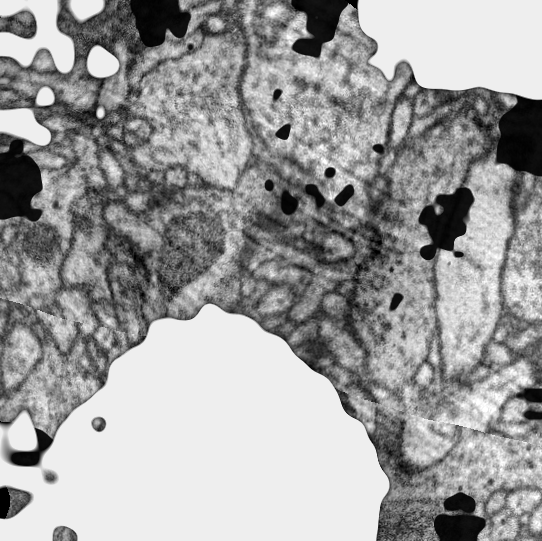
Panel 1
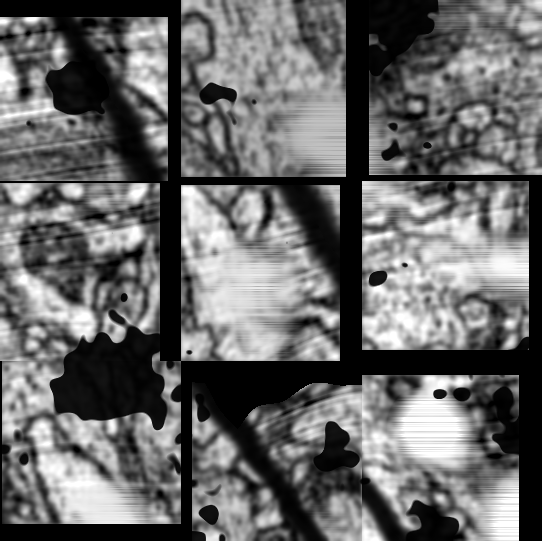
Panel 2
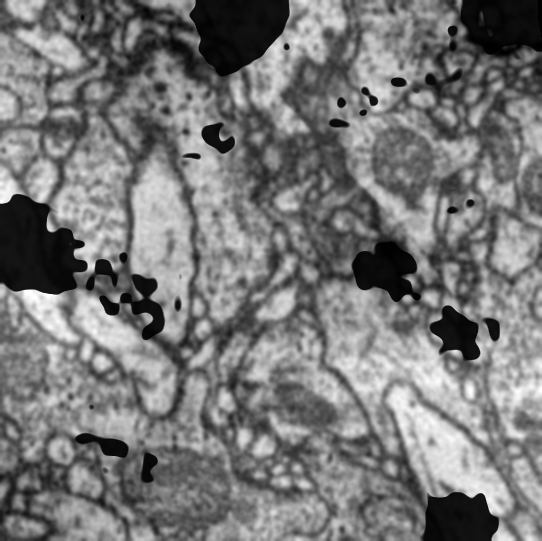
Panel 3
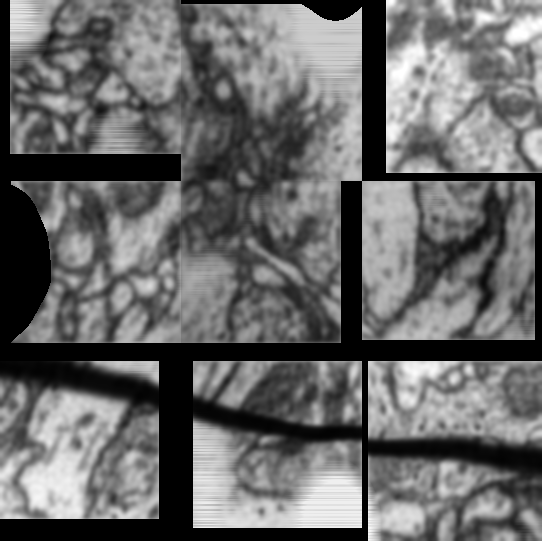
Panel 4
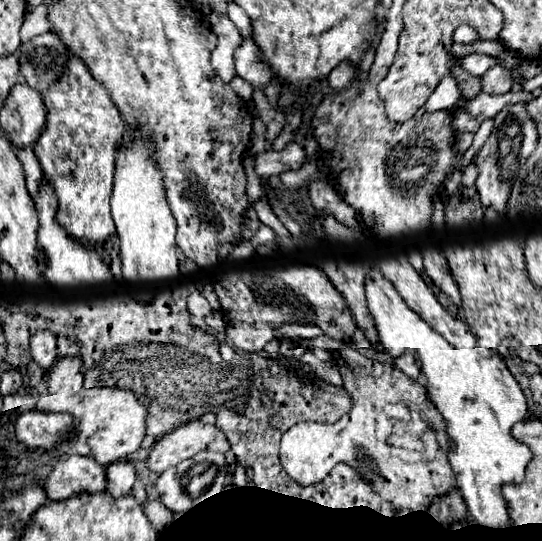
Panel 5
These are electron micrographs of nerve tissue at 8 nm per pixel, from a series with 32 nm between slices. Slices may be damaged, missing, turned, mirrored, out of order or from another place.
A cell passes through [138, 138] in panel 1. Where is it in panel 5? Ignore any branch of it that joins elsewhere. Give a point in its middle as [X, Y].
[480, 65]

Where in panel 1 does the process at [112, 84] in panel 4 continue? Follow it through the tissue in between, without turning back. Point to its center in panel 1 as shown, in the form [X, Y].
[175, 179]

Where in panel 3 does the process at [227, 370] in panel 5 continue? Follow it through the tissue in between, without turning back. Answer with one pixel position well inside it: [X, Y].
[165, 475]

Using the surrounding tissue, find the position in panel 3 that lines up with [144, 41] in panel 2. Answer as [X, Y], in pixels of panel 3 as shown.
[343, 325]

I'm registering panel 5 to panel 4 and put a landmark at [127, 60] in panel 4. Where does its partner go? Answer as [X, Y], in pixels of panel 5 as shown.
[437, 73]

